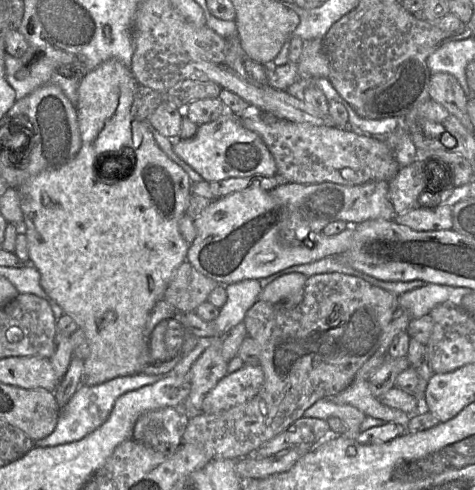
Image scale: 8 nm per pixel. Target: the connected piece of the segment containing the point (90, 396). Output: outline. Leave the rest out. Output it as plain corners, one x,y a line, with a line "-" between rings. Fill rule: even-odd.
137,374
134,376
116,377
107,382
94,386
81,384
70,401
61,409
58,423
54,431
49,436
34,441
34,444
40,447
47,447
81,440
96,430
98,427
100,427
108,419
115,401
121,395
130,391
137,390
141,387
154,384
167,376
170,375

